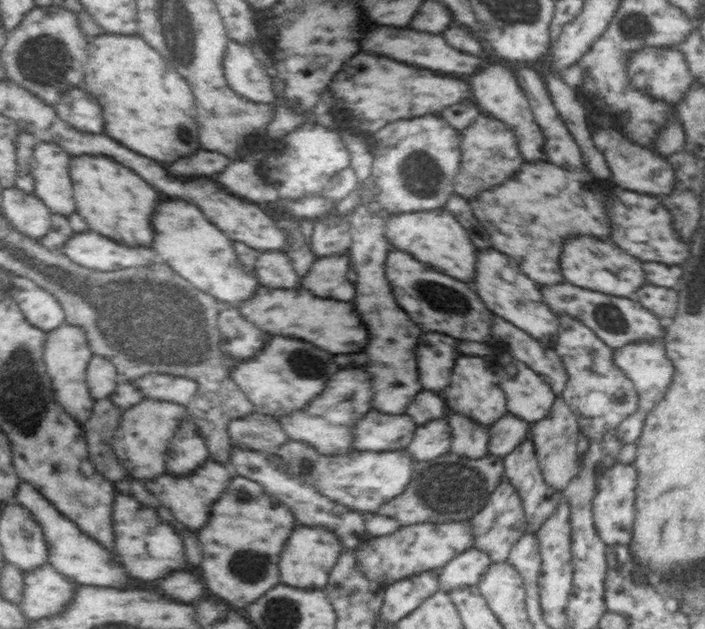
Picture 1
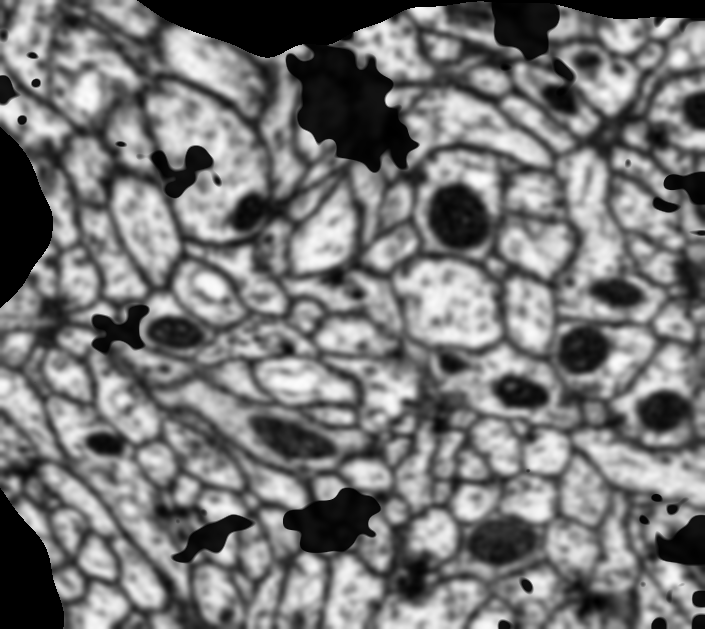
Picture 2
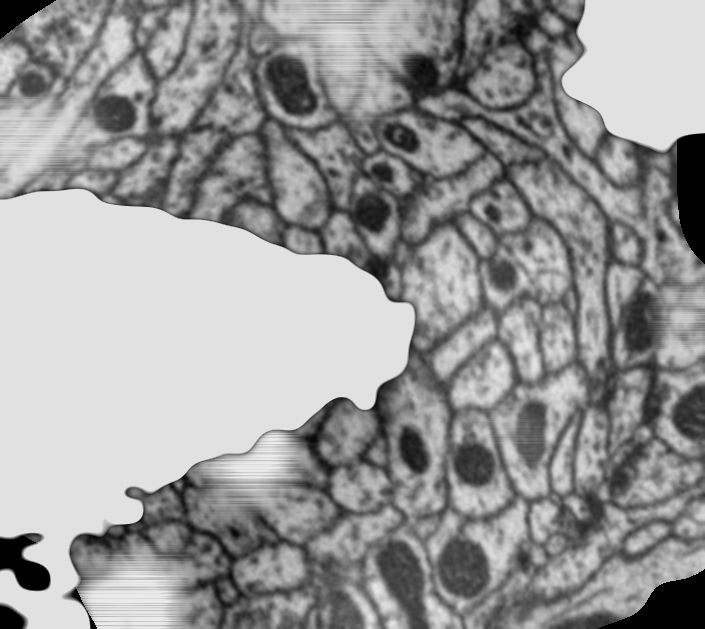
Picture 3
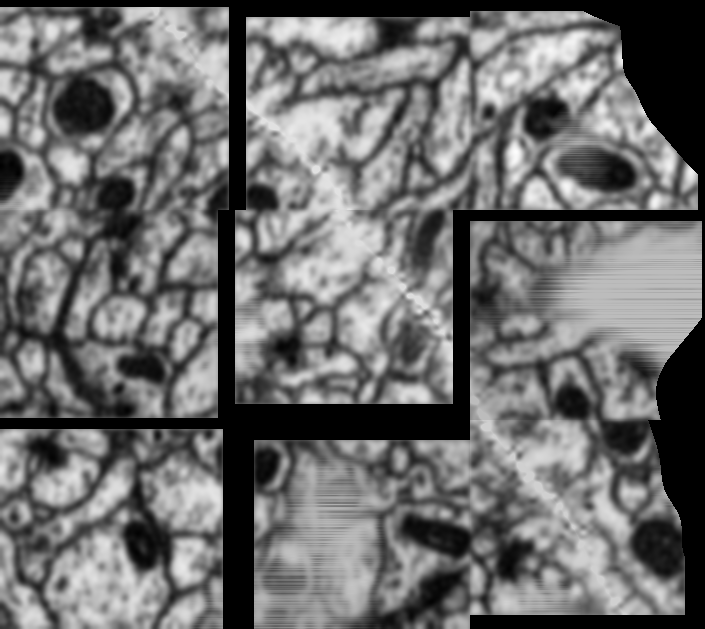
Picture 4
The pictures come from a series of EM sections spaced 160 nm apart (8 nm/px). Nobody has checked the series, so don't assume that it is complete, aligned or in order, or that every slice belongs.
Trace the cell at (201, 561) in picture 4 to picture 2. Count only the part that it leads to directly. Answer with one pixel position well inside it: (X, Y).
(245, 264)

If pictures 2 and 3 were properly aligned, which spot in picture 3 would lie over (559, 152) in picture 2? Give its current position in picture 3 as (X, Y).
(604, 339)

